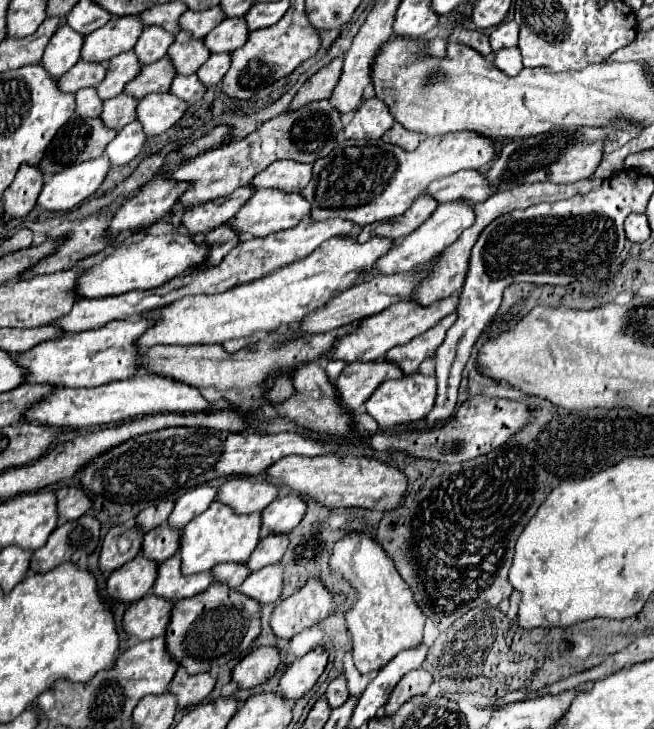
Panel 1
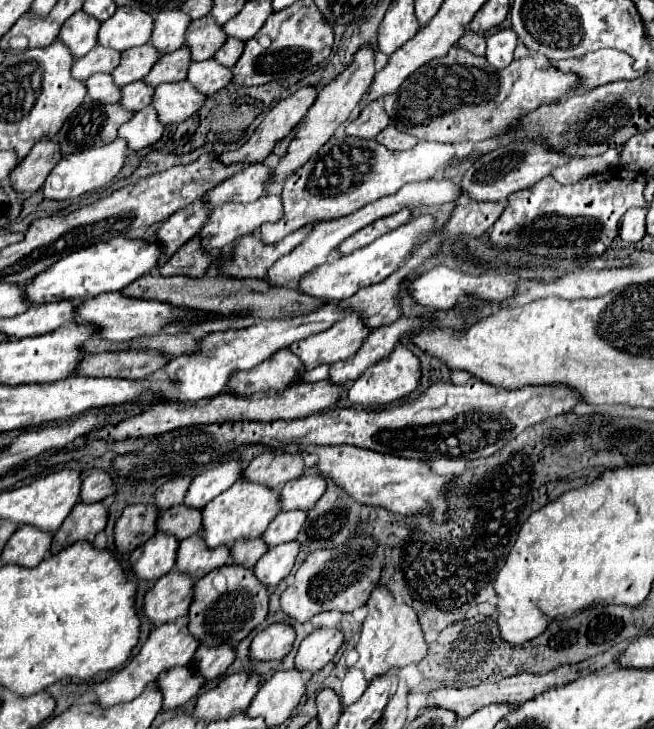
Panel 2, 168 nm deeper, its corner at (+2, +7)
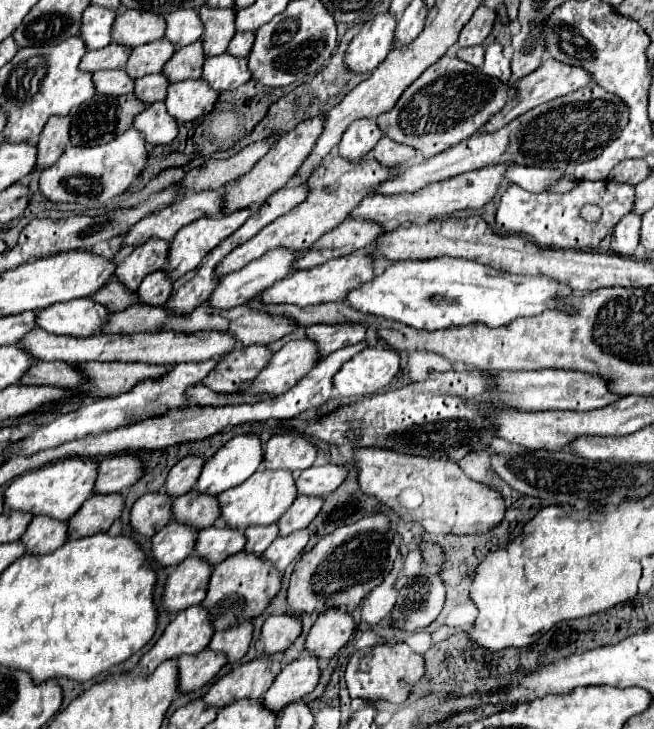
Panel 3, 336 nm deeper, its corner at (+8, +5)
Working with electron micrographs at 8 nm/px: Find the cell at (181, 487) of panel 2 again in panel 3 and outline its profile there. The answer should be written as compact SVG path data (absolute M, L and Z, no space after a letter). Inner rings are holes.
M188 455L184 459L180 459L168 473L166 479L166 491L172 497L180 497L188 491L192 491L196 487L198 475L202 473L206 459L200 455Z

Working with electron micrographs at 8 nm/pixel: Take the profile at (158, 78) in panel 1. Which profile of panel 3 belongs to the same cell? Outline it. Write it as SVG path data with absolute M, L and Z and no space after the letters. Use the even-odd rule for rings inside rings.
M202 41L186 45L178 49L178 53L166 63L164 73L170 83L184 81L184 79L198 79L202 77L202 63L206 55L202 53Z

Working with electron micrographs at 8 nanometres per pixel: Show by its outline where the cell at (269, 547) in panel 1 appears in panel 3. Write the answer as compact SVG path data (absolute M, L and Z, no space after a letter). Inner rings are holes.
M300 495L290 511L286 511L286 515L282 515L282 519L278 521L280 527L280 535L290 535L298 529L304 529L312 523L312 519L318 515L318 511L322 509L324 499L322 497L304 497Z

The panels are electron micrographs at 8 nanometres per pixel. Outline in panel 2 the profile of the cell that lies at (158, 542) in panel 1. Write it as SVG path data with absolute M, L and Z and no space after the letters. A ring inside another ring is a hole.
M182 503L174 505L158 515L156 529L160 533L174 535L178 541L196 535L200 531L200 509L190 509Z

